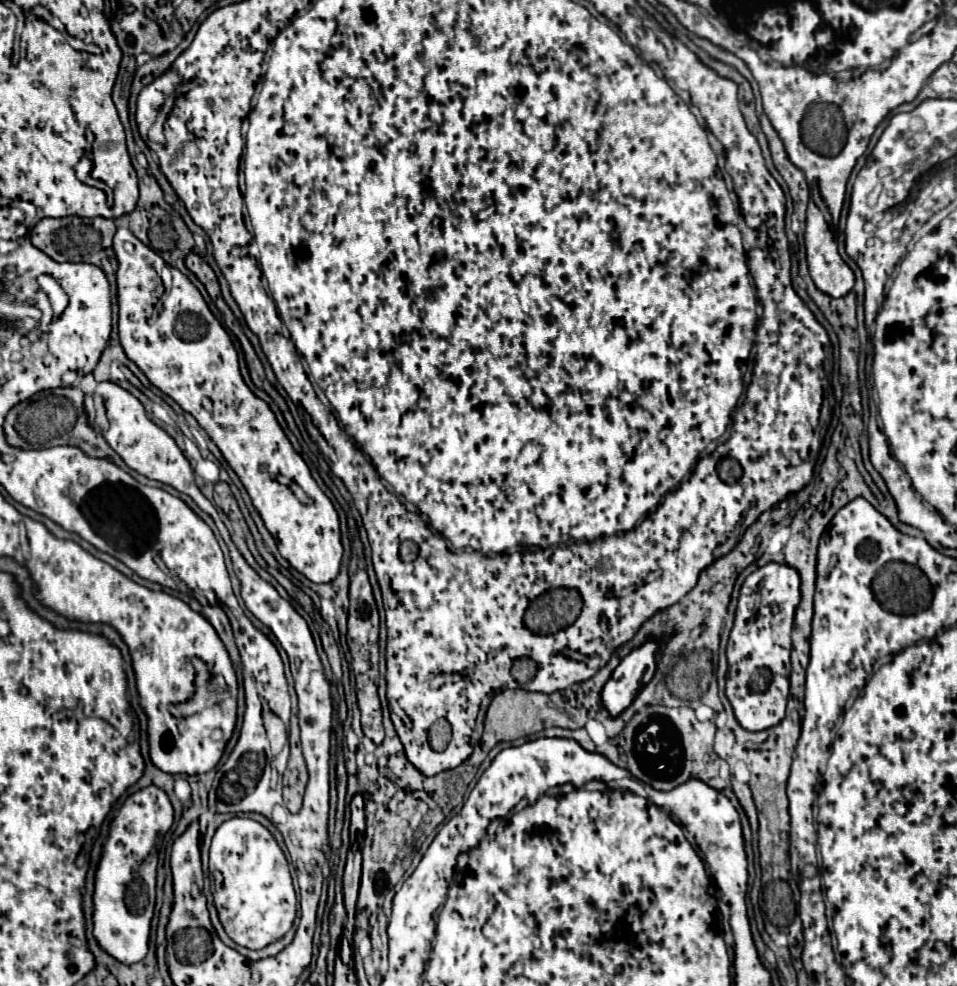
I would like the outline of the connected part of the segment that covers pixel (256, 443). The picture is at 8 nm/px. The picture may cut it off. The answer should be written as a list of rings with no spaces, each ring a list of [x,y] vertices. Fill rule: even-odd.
[[[123,229],[123,241],[117,241],[117,245],[119,339],[127,357],[155,387],[165,395],[171,395],[209,433],[229,467],[243,481],[265,527],[277,541],[279,553],[291,563],[291,567],[313,583],[333,581],[339,573],[343,555],[337,511],[311,477],[301,455],[295,453],[269,405],[245,385],[229,333],[215,319],[199,289],[181,271],[171,271],[173,285],[169,297],[163,297],[165,289],[161,269],[165,261],[147,245],[139,245],[139,239],[129,229]],[[125,241],[135,245],[133,253],[125,251]],[[203,395],[213,401],[213,413],[203,409]],[[277,475],[295,479],[303,491],[313,497],[313,503],[303,505],[287,485],[281,485],[275,479]]]

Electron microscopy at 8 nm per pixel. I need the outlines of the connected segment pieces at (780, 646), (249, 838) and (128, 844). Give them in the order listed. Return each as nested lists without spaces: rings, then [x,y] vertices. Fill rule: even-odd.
[[[767,563],[755,569],[743,583],[735,625],[727,645],[729,673],[727,697],[733,705],[739,725],[747,731],[763,731],[777,725],[785,717],[791,673],[791,631],[793,615],[801,601],[799,573],[791,565]],[[777,605],[773,613],[771,607]]]
[[[243,817],[225,821],[215,831],[211,843],[209,871],[219,875],[219,881],[213,877],[215,907],[227,935],[237,945],[261,949],[291,929],[297,912],[297,896],[289,863],[275,837],[261,823]]]
[[[149,785],[133,793],[121,807],[111,823],[109,839],[103,847],[103,857],[95,875],[95,937],[99,945],[121,963],[137,963],[147,955],[149,931],[155,909],[155,879],[157,861],[147,861],[159,835],[167,833],[173,825],[173,805],[167,793]]]

